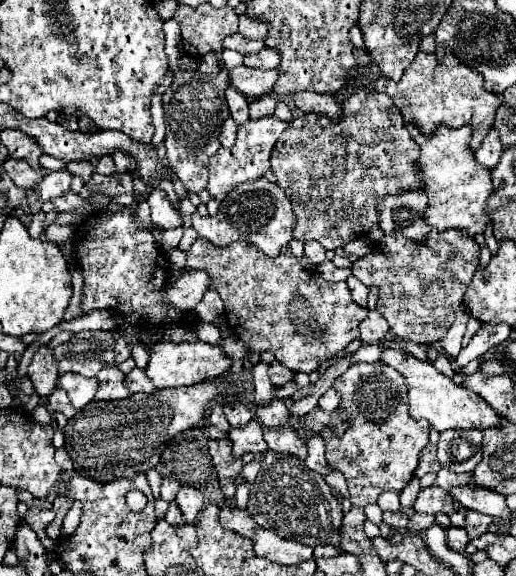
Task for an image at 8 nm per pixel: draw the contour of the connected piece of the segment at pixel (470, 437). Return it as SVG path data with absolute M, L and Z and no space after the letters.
M477 429L443 431L437 443L437 461L455 473L473 471L481 461L481 439L483 433Z

